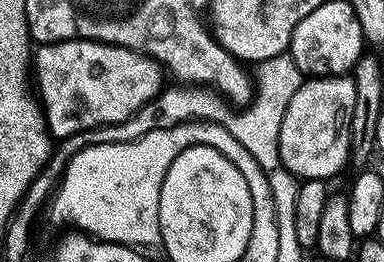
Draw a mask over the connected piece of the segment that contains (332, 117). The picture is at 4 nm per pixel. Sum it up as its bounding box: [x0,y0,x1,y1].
[278,76,355,182]

